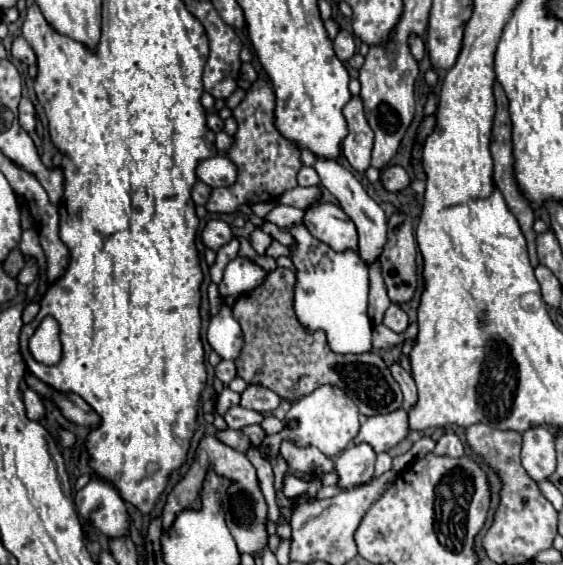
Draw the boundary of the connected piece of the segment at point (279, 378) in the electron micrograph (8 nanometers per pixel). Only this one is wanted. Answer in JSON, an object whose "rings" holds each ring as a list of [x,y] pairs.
{"rings":[[[276,268],[260,286],[236,300],[232,314],[244,334],[242,352],[234,360],[238,376],[262,378],[264,386],[272,386],[272,390],[288,402],[294,402],[302,394],[314,392],[322,384],[334,384],[348,396],[356,398],[356,406],[364,416],[388,414],[402,408],[400,386],[378,354],[334,354],[326,344],[324,332],[318,330],[310,334],[298,324],[292,308],[292,288],[294,272],[288,268]]]}

